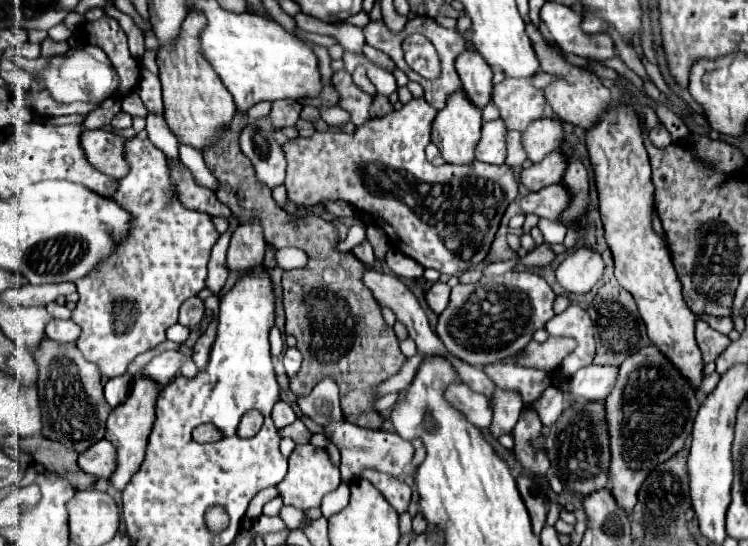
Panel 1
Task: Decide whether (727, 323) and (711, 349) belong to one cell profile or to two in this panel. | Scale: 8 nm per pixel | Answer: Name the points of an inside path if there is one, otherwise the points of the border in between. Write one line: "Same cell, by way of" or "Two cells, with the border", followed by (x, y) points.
Two cells, with the border (704, 317), (705, 321), (712, 328), (714, 328), (714, 330), (717, 330), (718, 332), (721, 332), (722, 334), (728, 336)

